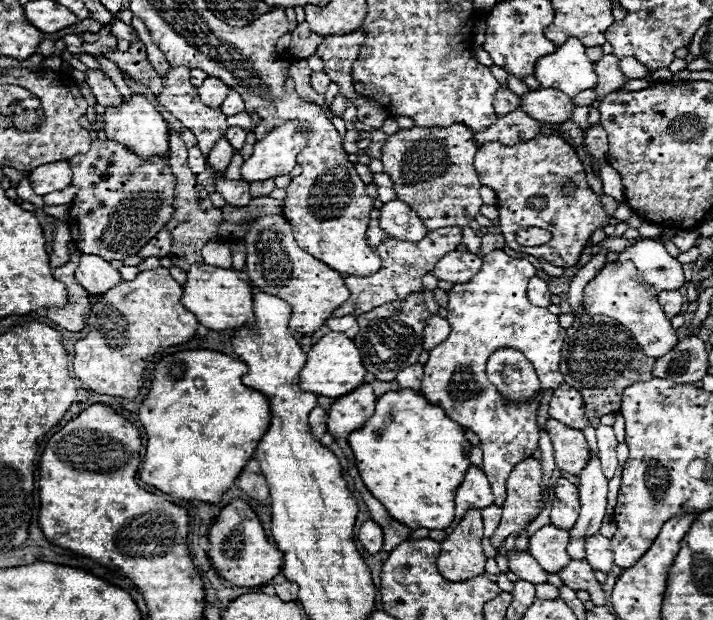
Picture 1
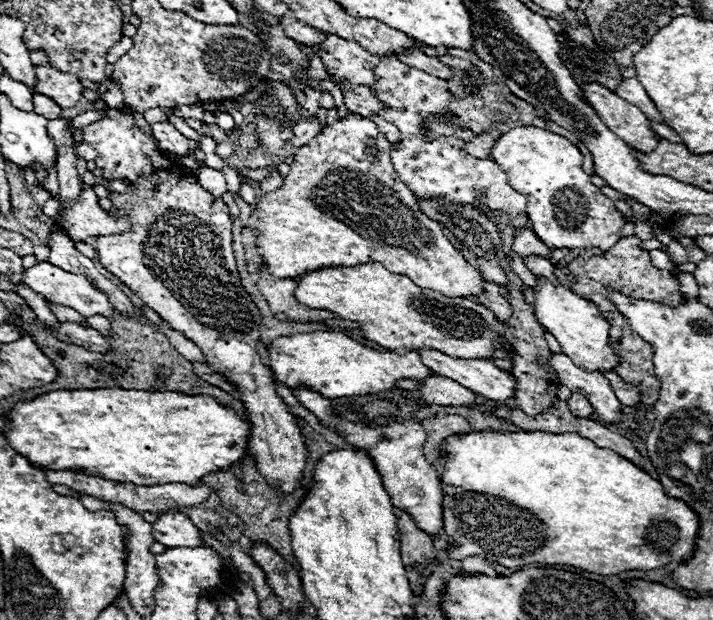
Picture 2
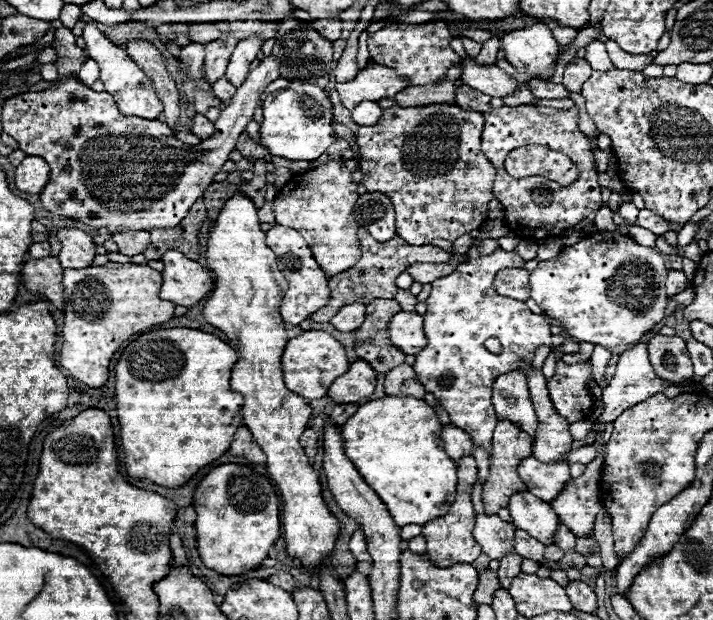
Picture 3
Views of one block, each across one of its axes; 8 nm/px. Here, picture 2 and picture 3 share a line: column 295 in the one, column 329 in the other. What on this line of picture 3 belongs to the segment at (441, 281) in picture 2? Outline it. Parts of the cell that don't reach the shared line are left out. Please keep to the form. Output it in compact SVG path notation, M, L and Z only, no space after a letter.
M330 154L328 158L328 164L316 166L310 172L294 174L292 180L280 188L276 200L272 202L272 210L276 216L276 224L294 228L306 238L324 274L336 276L352 268L352 264L356 264L356 260L360 258L360 244L356 236L358 224L352 216L352 204L356 204L358 194L350 172L340 166L342 156Z

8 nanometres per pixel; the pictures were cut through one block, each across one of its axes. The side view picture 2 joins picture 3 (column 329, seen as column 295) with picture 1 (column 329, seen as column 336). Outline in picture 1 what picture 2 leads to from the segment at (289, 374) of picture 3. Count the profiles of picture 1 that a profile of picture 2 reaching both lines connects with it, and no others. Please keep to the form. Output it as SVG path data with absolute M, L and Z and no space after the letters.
M330 332L324 338L320 338L308 352L308 362L300 372L300 388L320 394L320 396L340 398L352 390L356 390L358 386L362 386L364 374L366 374L366 370L362 366L360 350L356 348L356 344L342 332Z

